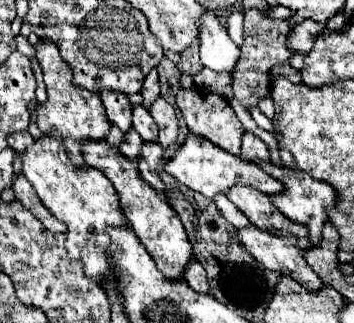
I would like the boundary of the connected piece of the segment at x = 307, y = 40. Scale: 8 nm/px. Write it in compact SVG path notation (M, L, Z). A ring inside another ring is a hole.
M306 21L306 23L300 23L298 27L294 27L294 31L290 33L290 47L294 49L294 53L308 53L314 45L314 41L322 35L324 27L314 23L314 21Z

